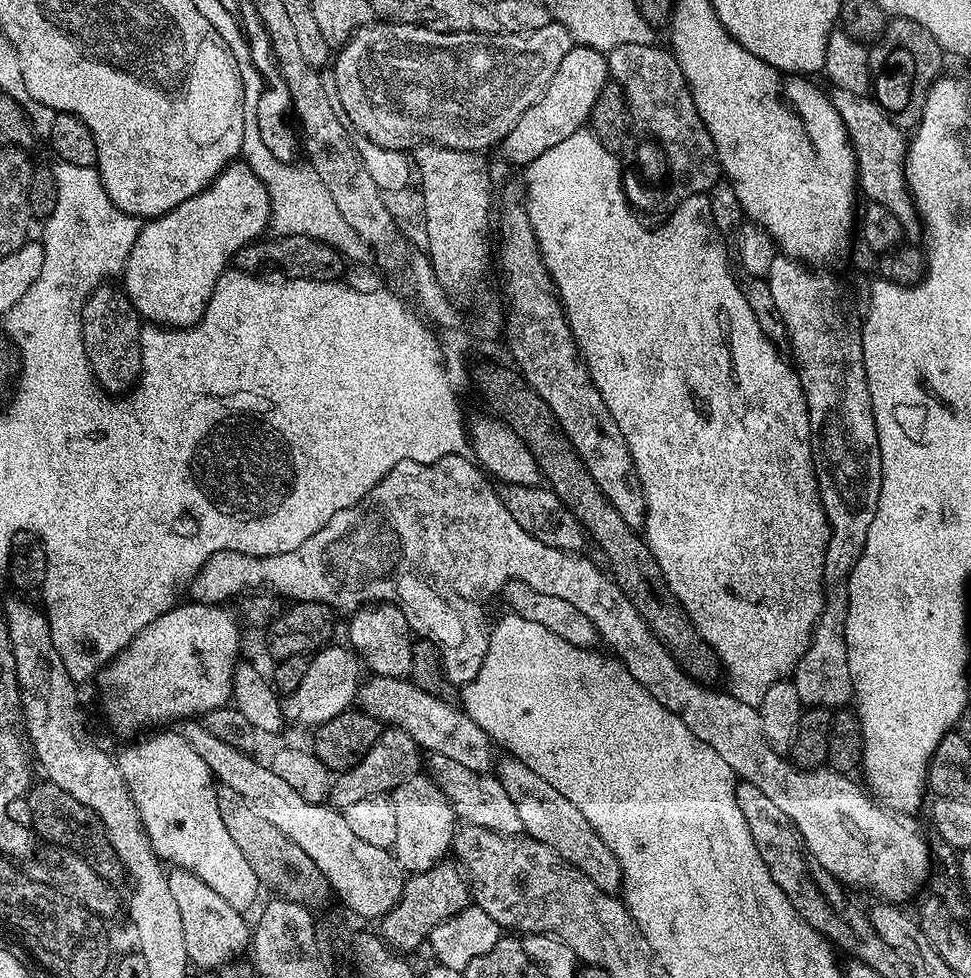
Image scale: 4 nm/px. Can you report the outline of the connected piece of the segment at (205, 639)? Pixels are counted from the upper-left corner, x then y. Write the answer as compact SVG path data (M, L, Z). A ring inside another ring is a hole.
M177 603L166 614L154 618L154 622L138 633L126 650L119 652L100 669L98 683L104 691L104 712L118 731L136 732L139 728L155 729L157 726L171 725L168 724L171 720L180 722L185 718L202 718L210 710L225 707L232 700L232 679L241 659L241 625L232 612L233 617L227 612L227 607L187 603Z

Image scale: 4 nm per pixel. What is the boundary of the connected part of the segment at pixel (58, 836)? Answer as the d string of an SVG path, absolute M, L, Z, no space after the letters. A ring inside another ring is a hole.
M36 782L31 785L26 799L30 806L31 827L39 839L41 836L44 840L53 840L56 843L53 845L57 849L84 857L84 861L103 880L116 882L116 879L121 879L120 859L114 854L114 850L99 827L93 826L88 832L88 824L95 825L97 823L96 815L86 806L82 806L82 802L78 802L78 798L70 798L70 794L66 794L66 790L53 784Z

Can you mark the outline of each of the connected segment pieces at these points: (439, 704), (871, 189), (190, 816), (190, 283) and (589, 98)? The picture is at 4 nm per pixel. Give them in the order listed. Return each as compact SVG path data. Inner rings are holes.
M369 675L360 686L358 708L380 721L381 725L401 728L425 753L454 758L454 762L462 762L462 766L475 772L493 771L494 741L486 734L486 730L482 730L474 718L466 715L463 707L447 704L445 700L426 694L426 690L413 684L411 679Z
M835 89L830 96L832 105L838 110L852 143L852 153L856 156L858 188L868 195L867 199L878 206L886 206L894 218L904 228L905 237L920 236L922 221L912 200L904 173L904 159L908 157L908 140L905 129L892 121L891 116L876 103L871 95L859 96L850 90Z
M172 730L157 731L152 734L157 736L152 736L141 744L130 745L129 748L121 750L120 756L115 757L117 766L122 770L122 778L126 782L128 792L134 798L134 806L140 815L144 832L161 861L194 873L199 880L206 882L206 886L210 886L210 890L214 890L214 894L226 898L230 906L248 910L255 902L256 895L262 892L262 885L254 870L250 870L250 862L246 862L242 850L238 850L234 838L230 838L226 825L222 823L222 818L218 814L212 771L206 766L206 762L202 762L202 758L198 758L198 754L194 754L194 750L179 731L168 731Z
M243 162L222 169L216 181L194 198L186 198L165 216L149 219L130 250L122 287L136 312L149 325L189 328L201 318L218 278L245 245L258 238L260 224L270 218L266 186Z
M573 46L570 54L562 58L550 86L546 86L546 94L542 94L542 98L538 98L538 102L534 102L522 118L518 118L514 130L510 130L510 134L500 141L499 155L509 165L527 166L534 162L534 158L546 154L550 146L558 146L558 142L577 135L591 121L594 102L598 102L598 94L602 94L609 82L607 55L593 48Z

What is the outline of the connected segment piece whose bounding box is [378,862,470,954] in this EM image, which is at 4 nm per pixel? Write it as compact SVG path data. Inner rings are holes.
M441 862L430 870L409 875L398 902L379 921L379 935L389 948L400 954L409 954L420 943L427 941L432 931L449 916L456 916L469 907L470 889L467 879L455 863Z

